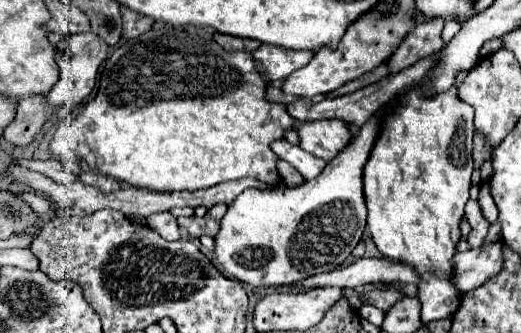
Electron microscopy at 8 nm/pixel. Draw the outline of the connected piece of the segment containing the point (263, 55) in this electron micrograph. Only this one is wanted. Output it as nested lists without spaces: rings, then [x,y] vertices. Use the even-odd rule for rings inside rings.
[[[261,45],[257,53],[253,53],[257,65],[261,67],[263,75],[271,81],[285,79],[293,71],[301,69],[305,63],[313,59],[313,51],[297,53],[293,49],[281,49],[277,45]]]

